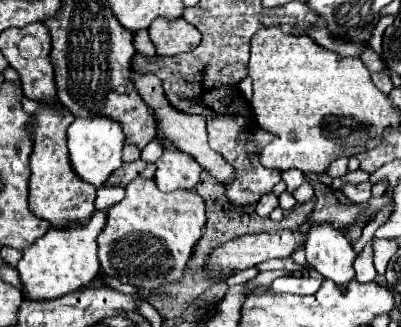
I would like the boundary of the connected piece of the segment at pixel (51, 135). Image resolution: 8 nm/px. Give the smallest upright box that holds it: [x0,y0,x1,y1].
[29,104,95,228]

